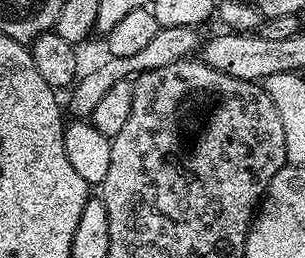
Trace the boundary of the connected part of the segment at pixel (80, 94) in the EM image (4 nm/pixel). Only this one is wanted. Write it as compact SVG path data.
M165 27L156 32L154 41L150 41L145 49L138 54L131 54L130 57L119 58L118 56L109 56L105 58L98 68L93 68L89 73L82 75L80 79L72 85L69 96L69 108L67 104L67 112L73 118L89 118L92 117L95 106L99 102L99 98L103 98L103 94L107 94L107 90L111 90L111 86L115 86L115 82L123 82L131 77L138 76L142 72L150 72L153 69L159 69L161 66L174 64L179 60L188 59L194 55L202 45L203 36L200 36L197 28L189 27Z

